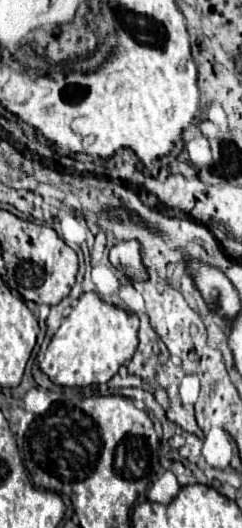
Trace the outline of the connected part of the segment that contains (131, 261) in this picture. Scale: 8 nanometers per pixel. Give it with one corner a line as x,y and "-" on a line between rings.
123,241
111,247
109,259
115,269
125,273
129,279
145,279
147,271
143,267
143,261
139,257
139,243
137,241

